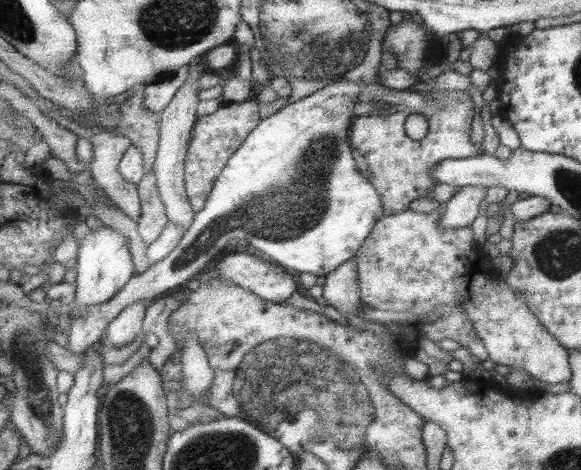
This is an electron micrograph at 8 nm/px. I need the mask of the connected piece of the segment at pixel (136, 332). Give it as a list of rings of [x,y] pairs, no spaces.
[[[142,300],[126,307],[124,311],[110,324],[108,334],[109,343],[116,347],[127,346],[136,341],[144,329],[146,313],[150,303]]]

